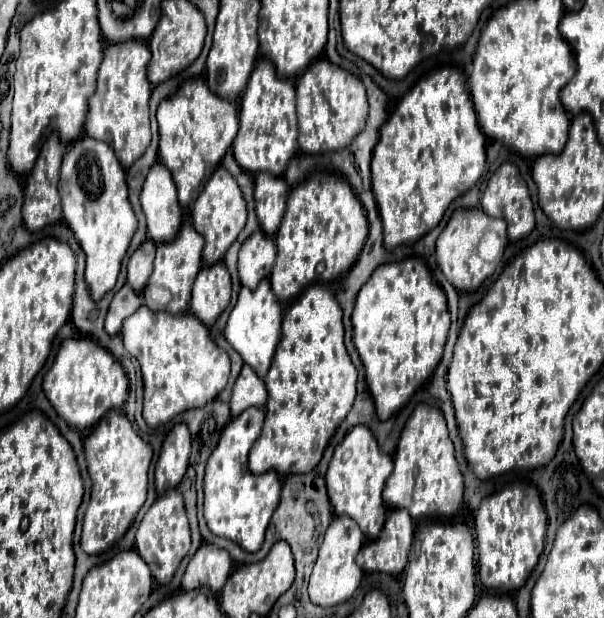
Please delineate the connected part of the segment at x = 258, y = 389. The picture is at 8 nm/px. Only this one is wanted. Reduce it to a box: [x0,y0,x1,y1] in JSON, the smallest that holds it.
[230,364,268,416]

